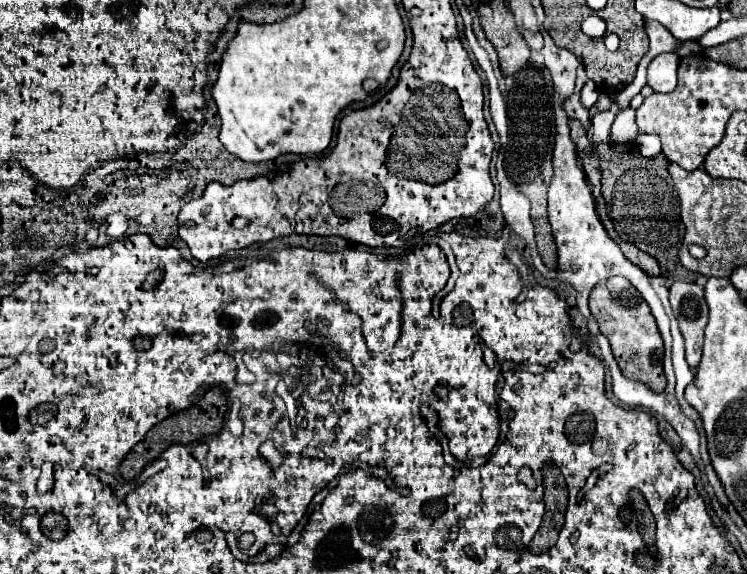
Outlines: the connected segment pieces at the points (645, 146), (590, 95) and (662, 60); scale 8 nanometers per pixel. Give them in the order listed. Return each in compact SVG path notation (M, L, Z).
M639 133L639 137L635 139L639 151L643 153L643 157L655 157L661 153L661 141L657 135L643 135Z
M589 79L589 81L583 85L583 89L581 89L581 103L583 103L583 107L587 109L591 108L596 103L600 93L597 85Z
M675 53L657 55L647 67L647 83L657 93L669 93L677 85L679 57Z

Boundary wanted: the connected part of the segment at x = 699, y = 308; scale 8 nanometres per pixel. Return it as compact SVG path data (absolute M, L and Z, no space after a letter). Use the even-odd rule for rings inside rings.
M675 281L669 287L669 301L685 339L685 359L691 367L697 367L701 361L707 325L707 303L701 281Z

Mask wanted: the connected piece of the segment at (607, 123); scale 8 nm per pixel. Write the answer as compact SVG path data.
M603 111L597 113L591 119L591 141L595 143L609 143L611 141L611 125L615 121L613 111Z

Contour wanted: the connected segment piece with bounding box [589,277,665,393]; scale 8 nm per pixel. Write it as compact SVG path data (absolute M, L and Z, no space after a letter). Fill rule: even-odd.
M611 277L607 281L597 283L589 295L589 309L591 315L597 319L601 333L609 339L613 357L627 379L641 381L655 393L665 389L665 375L663 375L663 341L657 331L655 319L643 301L643 297L635 291L635 287L623 277Z

